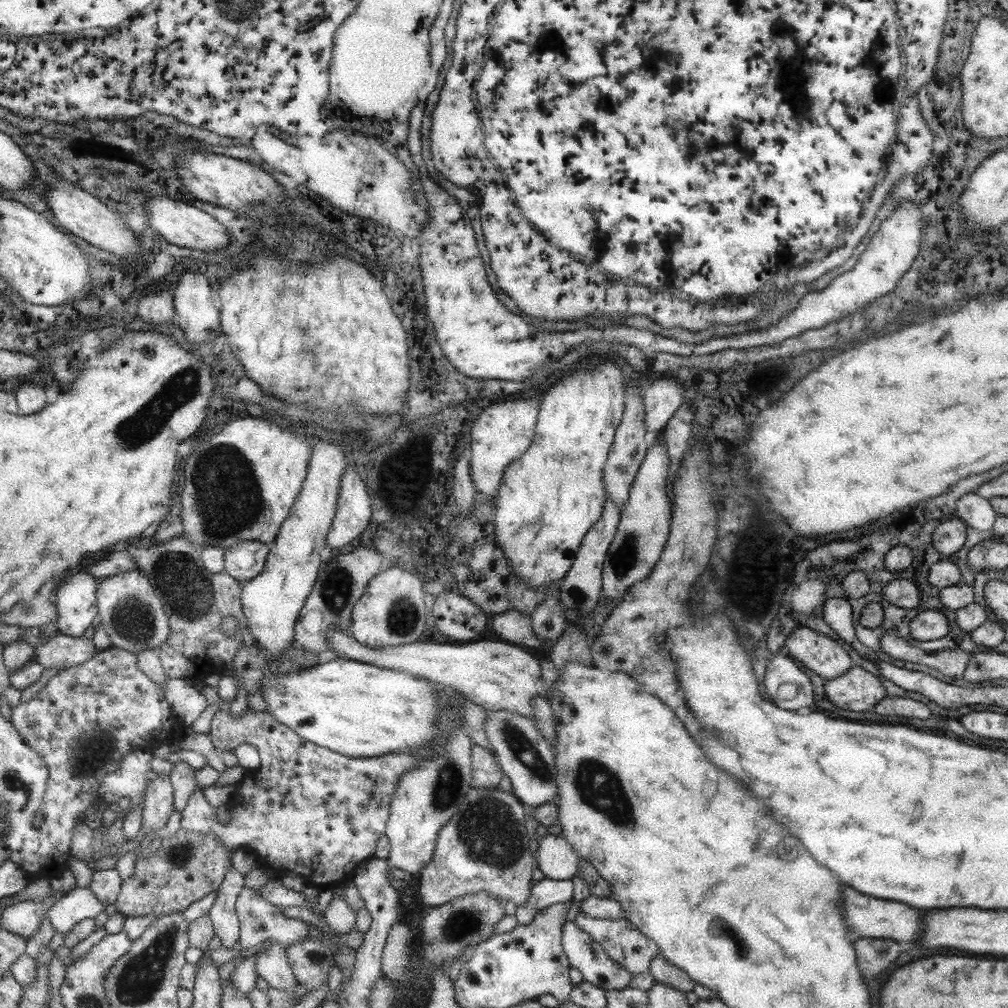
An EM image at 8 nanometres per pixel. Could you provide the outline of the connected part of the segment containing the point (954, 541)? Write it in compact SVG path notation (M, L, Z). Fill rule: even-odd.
M957 518L942 519L938 526L932 530L932 547L943 557L957 552L965 542L965 524Z

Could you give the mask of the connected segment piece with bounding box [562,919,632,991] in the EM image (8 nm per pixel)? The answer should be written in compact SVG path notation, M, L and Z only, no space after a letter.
M567 919L562 927L562 948L569 958L569 966L582 974L583 981L603 991L628 986L632 974L610 959L597 941Z

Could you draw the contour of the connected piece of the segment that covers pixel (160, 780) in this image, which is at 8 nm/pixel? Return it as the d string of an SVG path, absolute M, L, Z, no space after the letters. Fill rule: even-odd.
M159 775L155 780L150 780L144 802L144 831L147 835L155 831L156 836L164 835L165 824L169 822L174 805L175 790L170 776Z

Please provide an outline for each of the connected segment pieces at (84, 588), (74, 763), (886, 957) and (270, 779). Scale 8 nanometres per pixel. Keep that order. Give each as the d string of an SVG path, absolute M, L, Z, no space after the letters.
M87 570L68 574L59 580L54 601L58 606L58 627L61 633L83 637L85 630L99 619L96 592L99 579Z
M109 646L108 648L101 650L94 657L83 662L83 664L70 666L69 668L59 671L43 688L40 689L36 694L36 697L29 699L26 702L20 702L20 704L12 710L11 722L17 730L19 730L19 734L21 734L23 740L25 740L35 752L39 752L39 754L45 759L45 763L48 764L47 766L51 768L51 781L49 788L47 788L46 799L42 804L41 810L34 818L35 834L29 834L29 836L25 838L23 848L21 848L19 852L13 852L11 861L15 862L28 873L49 876L49 879L53 878L53 876L59 878L57 872L59 872L59 870L61 872L61 868L65 870L65 864L67 866L69 858L72 856L71 848L76 822L83 822L86 810L91 806L93 800L99 799L100 790L103 786L103 782L105 782L105 778L119 771L119 768L122 768L123 766L123 760L126 760L135 751L154 751L161 746L181 744L183 738L185 738L186 730L183 723L181 723L177 715L175 715L171 704L167 702L164 686L160 685L157 681L151 680L151 677L147 676L146 673L138 667L138 656L135 653L115 646Z
M857 937L854 942L858 971L864 978L873 978L885 970L899 954L893 940Z
M229 708L217 712L209 732L218 751L233 751L243 744L255 746L262 759L261 767L251 772L243 787L235 796L235 806L228 812L228 823L220 821L217 809L210 805L203 790L198 790L189 799L181 812L181 826L198 833L211 833L233 850L250 848L273 868L285 868L300 874L310 883L326 886L331 882L348 879L359 863L373 858L377 840L385 834L390 814L390 800L405 772L417 768L410 754L383 754L373 758L351 758L329 748L303 739L294 729L277 721L268 710L247 710L235 718Z

